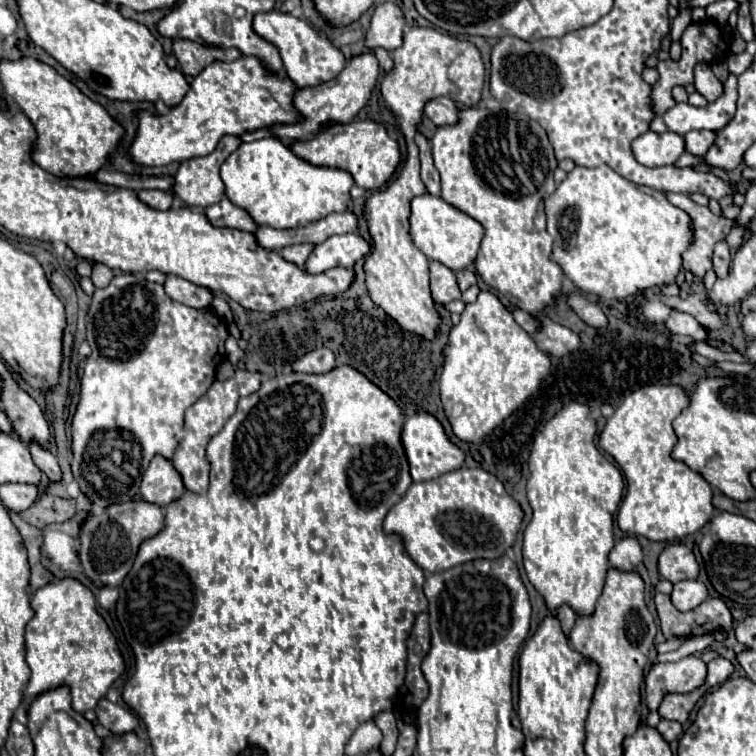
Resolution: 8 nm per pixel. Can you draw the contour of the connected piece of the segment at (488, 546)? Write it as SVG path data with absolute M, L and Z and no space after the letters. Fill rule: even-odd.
M461 467L431 481L411 483L403 499L385 517L385 533L403 535L411 559L429 573L445 571L475 559L507 555L523 523L521 505L489 471Z

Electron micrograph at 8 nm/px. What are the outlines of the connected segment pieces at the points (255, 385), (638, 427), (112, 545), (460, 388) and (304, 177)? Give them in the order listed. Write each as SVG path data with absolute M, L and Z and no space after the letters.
M237 371L231 379L227 381L215 381L209 391L199 397L199 401L195 405L191 405L185 413L185 429L187 435L179 441L177 451L173 455L173 465L175 469L181 473L185 489L193 491L193 493L207 493L209 487L209 461L205 457L205 447L209 443L209 439L223 429L225 421L235 413L235 405L239 401L239 397L243 395L251 395L259 389L261 383L261 375L259 373L249 373L249 371Z
M647 385L615 409L599 435L599 445L613 455L627 479L627 495L617 513L617 523L627 535L673 541L699 531L713 517L711 485L701 473L671 457L677 441L671 423L687 405L689 395L679 385Z
M143 499L109 505L107 509L103 509L101 515L89 515L79 535L79 559L85 571L93 579L99 579L103 585L119 587L135 561L139 545L147 537L155 537L155 533L163 529L163 521L165 521L163 509Z
M481 291L475 303L465 305L461 321L453 325L445 349L441 401L453 433L463 441L479 443L537 391L549 367L549 355L517 325L499 297L491 291Z
M257 139L241 143L221 165L225 195L251 213L259 225L275 229L303 227L329 213L343 213L349 205L349 191L355 185L351 173L335 167L317 167L297 157L289 145L279 139Z

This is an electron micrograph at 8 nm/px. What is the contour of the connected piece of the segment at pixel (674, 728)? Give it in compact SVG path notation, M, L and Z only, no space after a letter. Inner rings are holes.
M661 719L661 723L657 725L657 729L659 729L659 733L663 735L665 741L675 741L681 735L681 725L677 721Z

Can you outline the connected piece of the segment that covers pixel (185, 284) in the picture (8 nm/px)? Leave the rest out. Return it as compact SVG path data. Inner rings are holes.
M167 275L165 291L171 299L185 303L189 307L195 307L195 309L209 307L213 303L213 297L215 297L211 289L203 289L203 287L191 283L191 281L185 281L181 277L175 277L175 275Z

